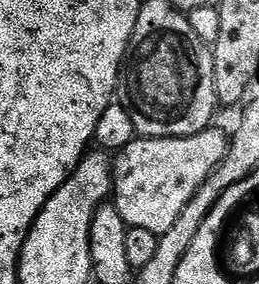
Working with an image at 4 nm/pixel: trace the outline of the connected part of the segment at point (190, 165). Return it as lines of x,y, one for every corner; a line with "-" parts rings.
209,128
185,138
141,138
115,155
112,168
114,205
128,227
146,228
161,235
174,225
182,208
194,200
194,194
222,164
228,152
229,135

